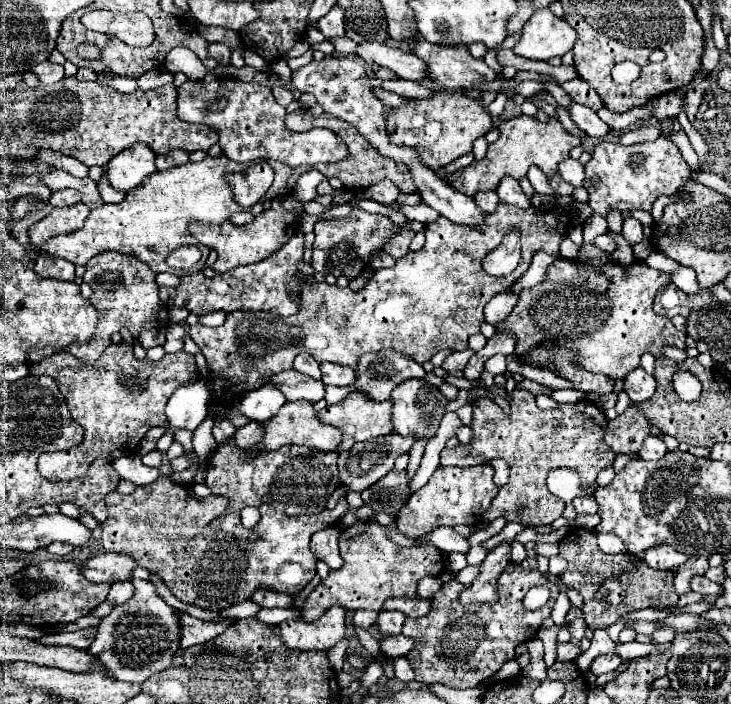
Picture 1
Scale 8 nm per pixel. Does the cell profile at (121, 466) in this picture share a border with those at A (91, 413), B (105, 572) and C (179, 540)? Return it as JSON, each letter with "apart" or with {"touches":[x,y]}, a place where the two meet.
{"A":{"touches":[123,455]},"B":"apart","C":{"touches":[149,483]}}

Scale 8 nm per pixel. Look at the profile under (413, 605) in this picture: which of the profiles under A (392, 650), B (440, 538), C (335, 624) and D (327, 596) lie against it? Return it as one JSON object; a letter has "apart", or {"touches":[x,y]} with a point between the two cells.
{"A":"apart","B":"apart","C":"apart","D":{"touches":[397,597]}}

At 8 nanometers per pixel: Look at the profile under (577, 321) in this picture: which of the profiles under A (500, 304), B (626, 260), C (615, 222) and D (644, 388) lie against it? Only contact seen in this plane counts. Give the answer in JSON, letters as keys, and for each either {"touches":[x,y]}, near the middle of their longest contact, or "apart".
{"A":{"touches":[511,311]},"B":{"touches":[623,266]},"C":"apart","D":{"touches":[631,370]}}

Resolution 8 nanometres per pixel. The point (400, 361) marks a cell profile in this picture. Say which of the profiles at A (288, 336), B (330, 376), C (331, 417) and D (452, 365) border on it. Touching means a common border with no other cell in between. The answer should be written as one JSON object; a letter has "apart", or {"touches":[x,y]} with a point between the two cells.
{"A":{"touches":[388,348]},"B":{"touches":[344,386]},"C":{"touches":[362,395]},"D":"apart"}

